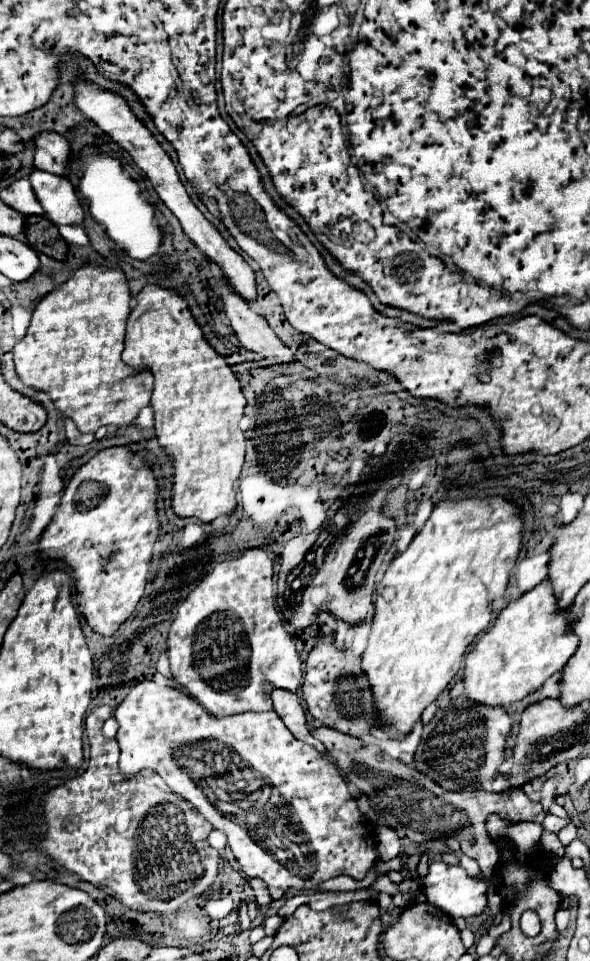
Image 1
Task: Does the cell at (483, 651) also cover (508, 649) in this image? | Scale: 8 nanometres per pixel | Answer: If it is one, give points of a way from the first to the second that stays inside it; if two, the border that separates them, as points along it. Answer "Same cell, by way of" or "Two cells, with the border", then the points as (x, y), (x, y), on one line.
Same cell, by way of (496, 649)

